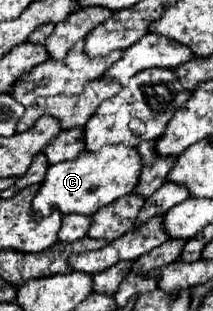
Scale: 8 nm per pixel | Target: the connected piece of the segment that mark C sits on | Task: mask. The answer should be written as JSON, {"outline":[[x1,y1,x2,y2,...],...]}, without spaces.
{"outline":[[104,146,98,152,82,152,78,158,52,164,32,200,34,218,44,218,58,210,60,214,94,214,110,202,134,190,142,170,142,160,136,148,130,146]]}

